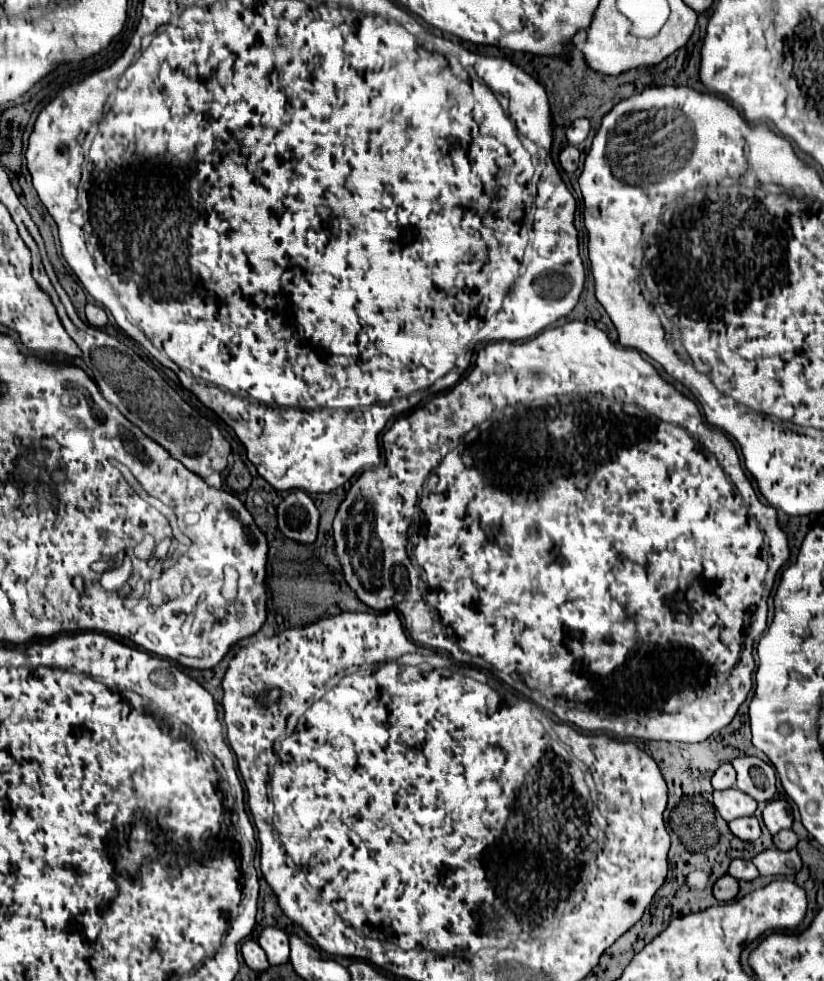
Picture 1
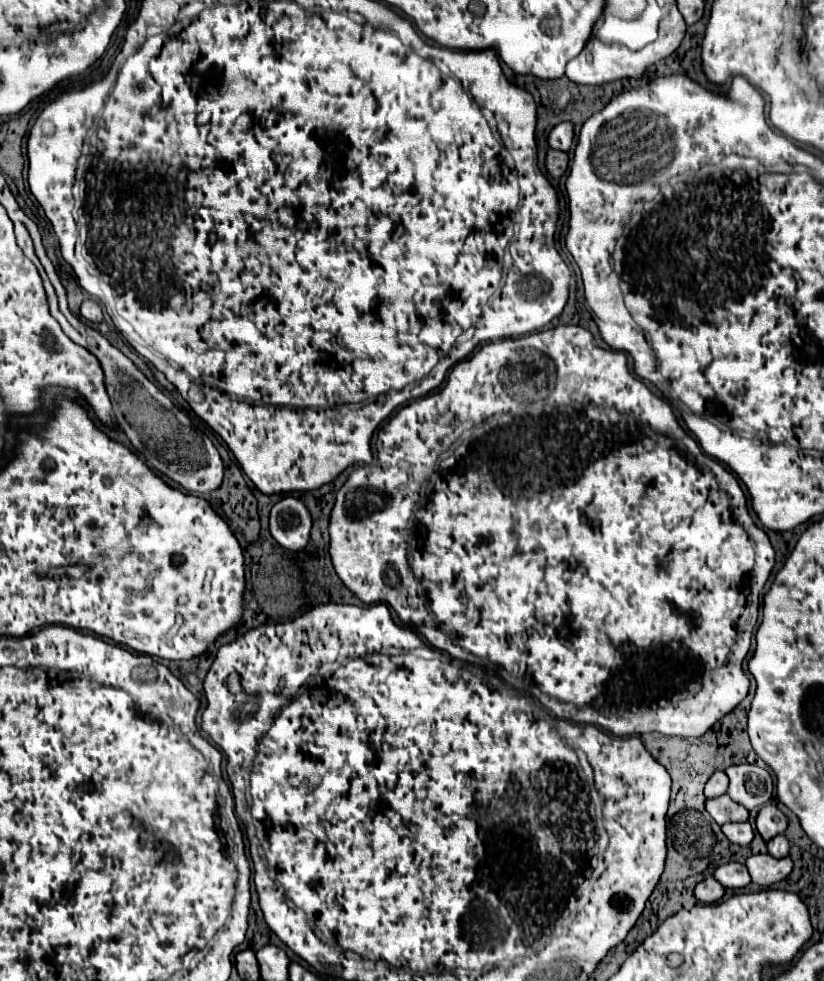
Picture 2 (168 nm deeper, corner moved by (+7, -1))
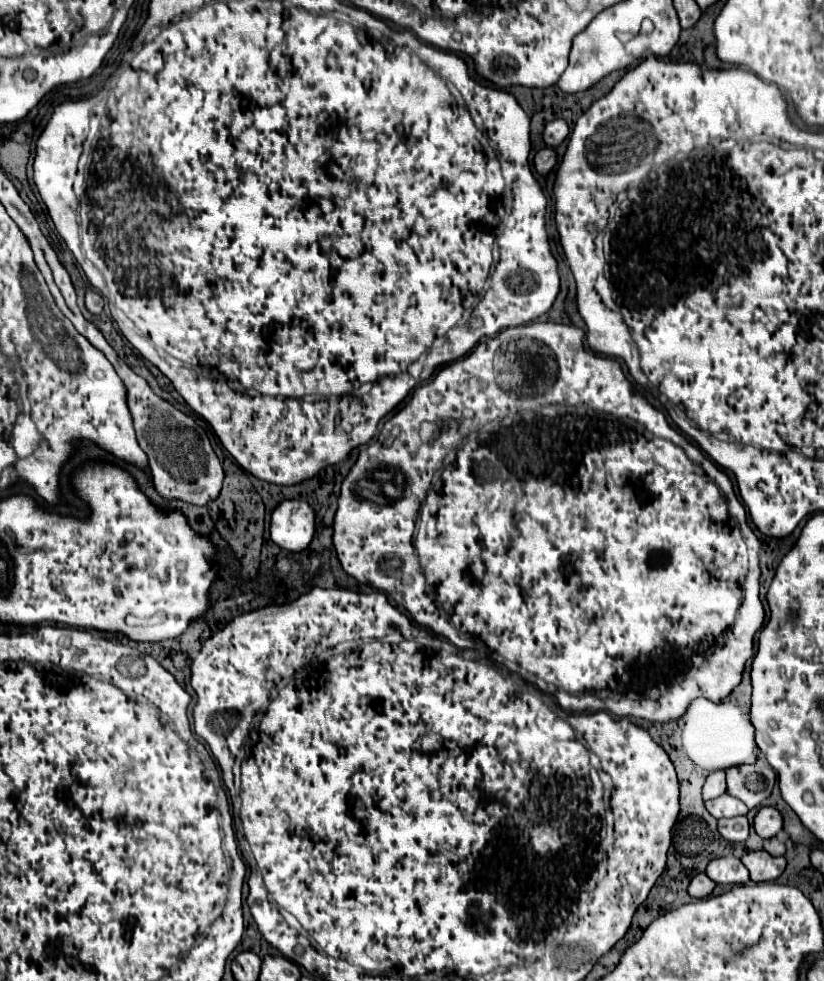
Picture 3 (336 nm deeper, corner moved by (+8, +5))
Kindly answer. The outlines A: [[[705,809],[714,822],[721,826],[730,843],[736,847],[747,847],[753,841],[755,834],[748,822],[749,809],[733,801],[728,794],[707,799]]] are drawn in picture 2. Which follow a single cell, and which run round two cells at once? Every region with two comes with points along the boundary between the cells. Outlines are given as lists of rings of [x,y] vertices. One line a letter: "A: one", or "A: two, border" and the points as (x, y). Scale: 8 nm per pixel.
A: two, border (747, 822), (731, 821), (720, 825)

